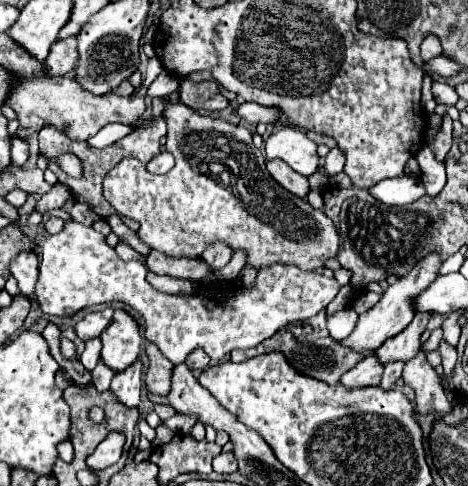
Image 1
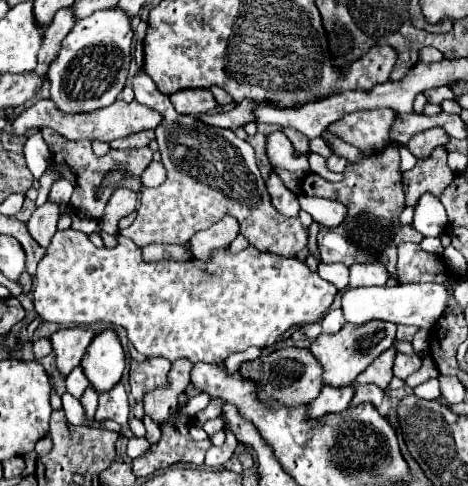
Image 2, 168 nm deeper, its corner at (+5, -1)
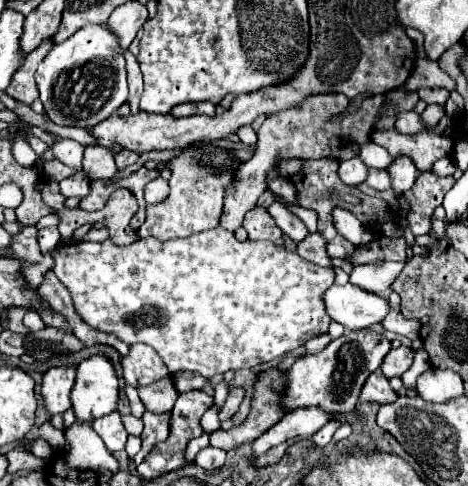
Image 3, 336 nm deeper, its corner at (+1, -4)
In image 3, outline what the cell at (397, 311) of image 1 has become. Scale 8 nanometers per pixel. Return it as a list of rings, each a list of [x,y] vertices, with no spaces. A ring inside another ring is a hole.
[[[355,330],[333,340],[319,354],[301,356],[285,372],[287,384],[283,390],[281,408],[287,414],[297,408],[311,408],[311,406],[317,406],[331,416],[351,412],[359,400],[359,392],[367,376],[381,366],[381,360],[385,358],[385,352],[389,350],[391,350],[391,344],[383,334],[377,334],[371,330]]]

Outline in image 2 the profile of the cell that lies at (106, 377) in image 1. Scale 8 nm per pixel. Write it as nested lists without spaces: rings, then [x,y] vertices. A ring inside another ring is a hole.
[[[89,385],[87,391],[85,391],[83,397],[81,397],[81,403],[83,403],[83,407],[85,407],[85,415],[87,415],[87,417],[93,417],[95,409],[97,409],[97,397],[99,397],[99,393]]]

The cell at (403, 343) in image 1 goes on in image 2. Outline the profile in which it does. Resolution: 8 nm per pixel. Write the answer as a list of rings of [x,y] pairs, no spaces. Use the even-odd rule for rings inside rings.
[[[389,347],[385,353],[381,353],[365,371],[361,371],[355,379],[355,383],[375,383],[385,389],[393,377],[393,361],[397,355],[397,347]]]

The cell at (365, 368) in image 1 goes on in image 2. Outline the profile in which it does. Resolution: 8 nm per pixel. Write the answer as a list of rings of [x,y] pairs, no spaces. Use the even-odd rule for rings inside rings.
[[[355,383],[333,387],[327,385],[321,389],[319,397],[309,403],[309,417],[319,419],[327,413],[341,413],[351,405],[351,399],[355,395]]]

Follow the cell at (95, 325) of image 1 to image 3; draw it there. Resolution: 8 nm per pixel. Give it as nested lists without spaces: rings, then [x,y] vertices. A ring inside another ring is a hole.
[[[75,366],[51,368],[43,374],[41,398],[45,402],[45,410],[51,416],[69,410],[69,392],[73,388],[73,380],[75,380]]]

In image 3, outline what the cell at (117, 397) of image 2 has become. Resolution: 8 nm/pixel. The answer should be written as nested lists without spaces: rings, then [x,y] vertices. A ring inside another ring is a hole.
[[[113,412],[111,416],[99,418],[91,426],[99,434],[99,438],[105,442],[105,446],[107,446],[109,452],[117,452],[117,450],[125,448],[127,432],[125,432],[125,428],[121,428],[119,412]]]

